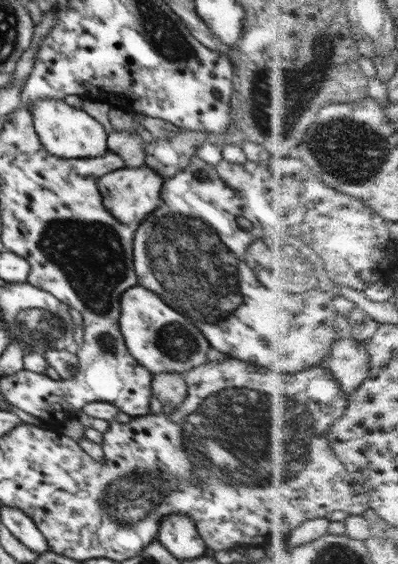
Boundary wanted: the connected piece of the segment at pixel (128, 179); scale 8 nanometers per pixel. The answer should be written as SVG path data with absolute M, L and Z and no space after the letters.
M148 165L144 167L123 167L107 174L98 180L98 187L103 197L105 208L120 223L128 224L137 231L144 218L151 214L162 202L162 186L164 180Z

